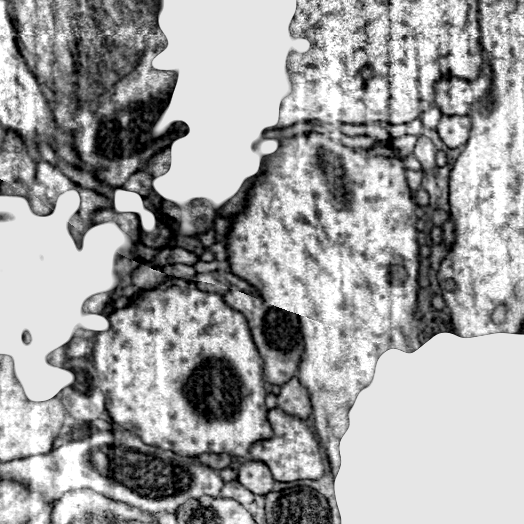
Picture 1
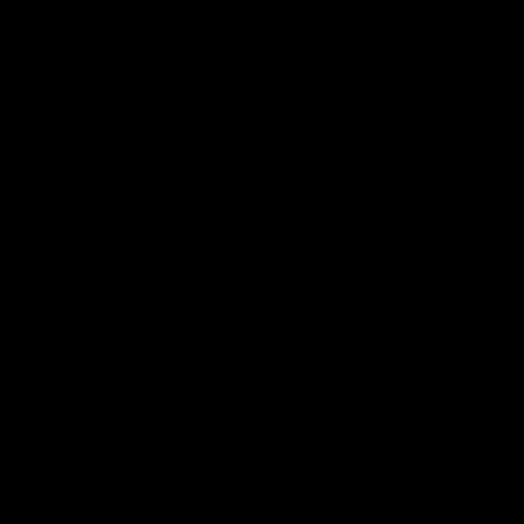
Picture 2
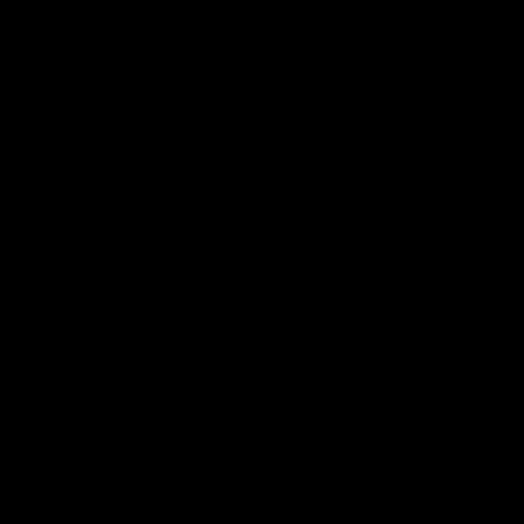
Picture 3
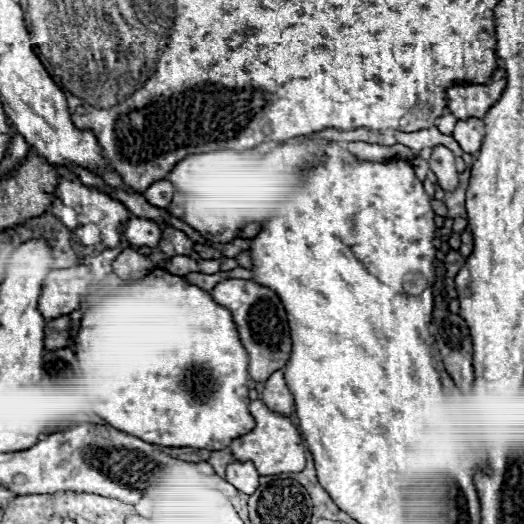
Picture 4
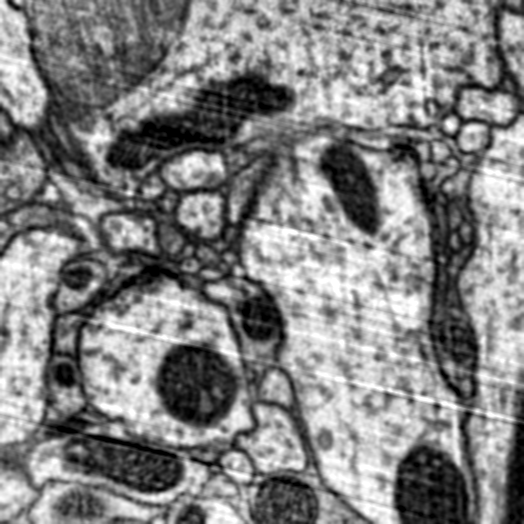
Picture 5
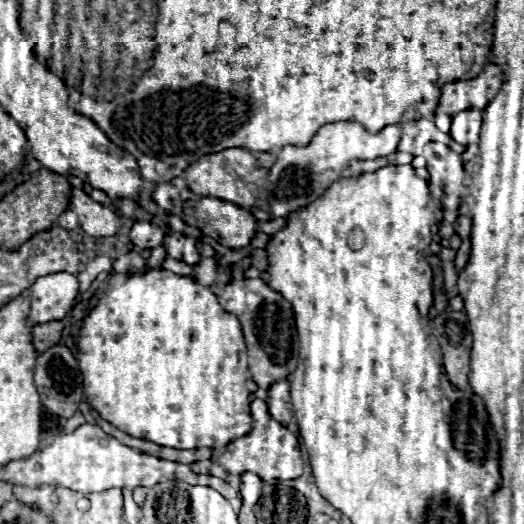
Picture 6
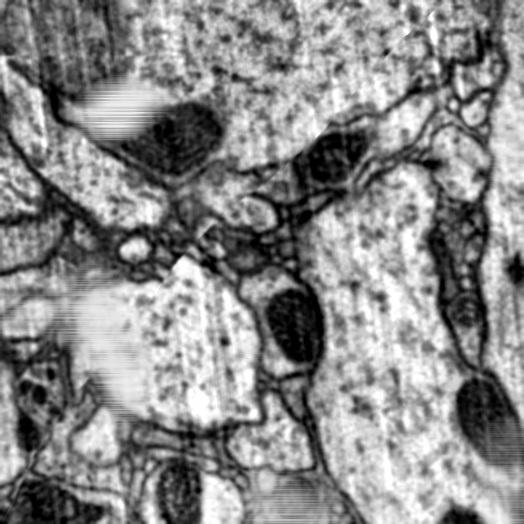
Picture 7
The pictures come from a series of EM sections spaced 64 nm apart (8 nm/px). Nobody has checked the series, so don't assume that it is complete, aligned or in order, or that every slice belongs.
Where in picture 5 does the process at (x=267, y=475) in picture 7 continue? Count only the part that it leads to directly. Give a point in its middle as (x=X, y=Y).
(x=235, y=464)

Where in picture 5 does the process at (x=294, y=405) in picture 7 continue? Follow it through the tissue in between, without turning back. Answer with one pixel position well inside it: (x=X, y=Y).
(x=275, y=388)

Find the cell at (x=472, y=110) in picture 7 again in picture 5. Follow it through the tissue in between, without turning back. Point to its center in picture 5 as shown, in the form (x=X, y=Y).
(x=473, y=137)

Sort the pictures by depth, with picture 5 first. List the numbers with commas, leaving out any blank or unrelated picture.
5, 1, 4, 6, 7

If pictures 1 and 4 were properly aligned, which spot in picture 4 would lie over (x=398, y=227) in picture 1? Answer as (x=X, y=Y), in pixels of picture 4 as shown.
(x=415, y=234)

